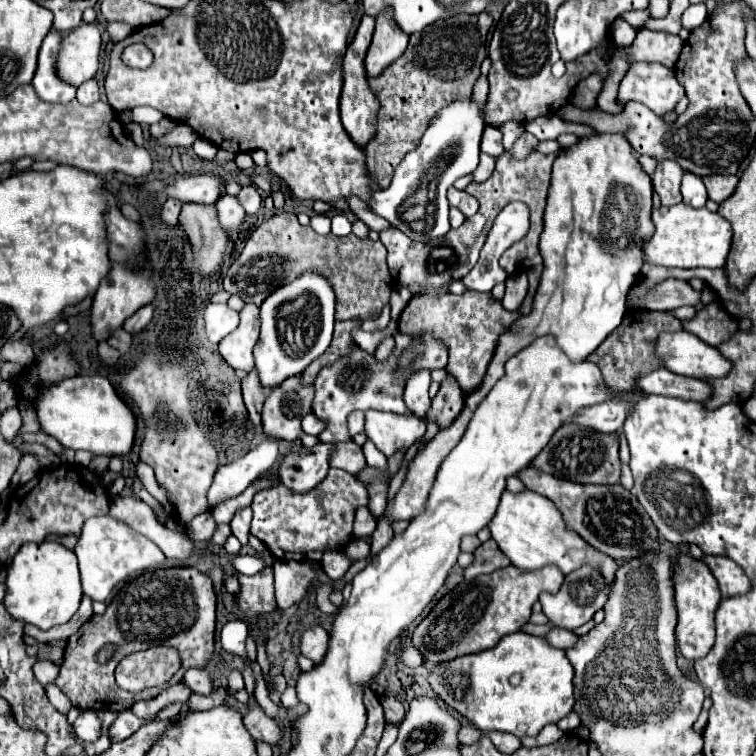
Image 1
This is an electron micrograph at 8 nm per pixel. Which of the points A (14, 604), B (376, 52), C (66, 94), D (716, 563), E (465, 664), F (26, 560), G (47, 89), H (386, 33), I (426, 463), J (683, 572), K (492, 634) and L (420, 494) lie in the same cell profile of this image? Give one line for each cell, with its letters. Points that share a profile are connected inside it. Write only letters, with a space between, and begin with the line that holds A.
A F
B H
C G
D
E
I L
J
K

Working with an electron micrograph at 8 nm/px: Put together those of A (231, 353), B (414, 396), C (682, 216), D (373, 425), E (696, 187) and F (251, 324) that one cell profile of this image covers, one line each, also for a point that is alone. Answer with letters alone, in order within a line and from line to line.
A F
B
C
D
E

